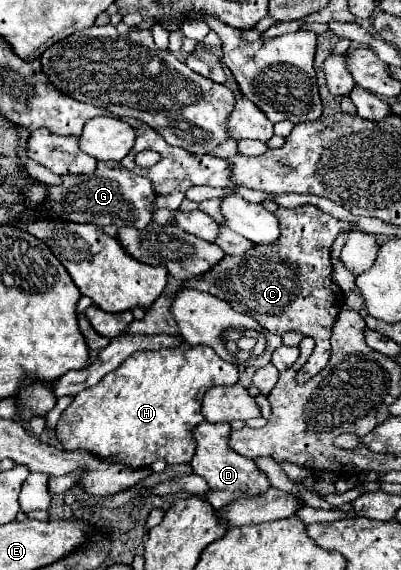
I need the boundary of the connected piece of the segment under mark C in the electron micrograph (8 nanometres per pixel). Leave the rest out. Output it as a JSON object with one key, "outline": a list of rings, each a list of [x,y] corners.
{"outline":[[[314,205],[294,209],[280,207],[276,217],[280,223],[280,239],[276,243],[256,245],[242,257],[228,255],[212,271],[202,275],[200,281],[184,281],[184,287],[196,287],[228,301],[232,309],[254,317],[270,333],[284,335],[296,331],[304,337],[312,337],[316,341],[314,353],[296,373],[296,381],[306,383],[330,359],[330,331],[344,305],[344,293],[330,277],[330,247],[336,235],[344,229],[352,229],[352,225],[334,219]]]}

